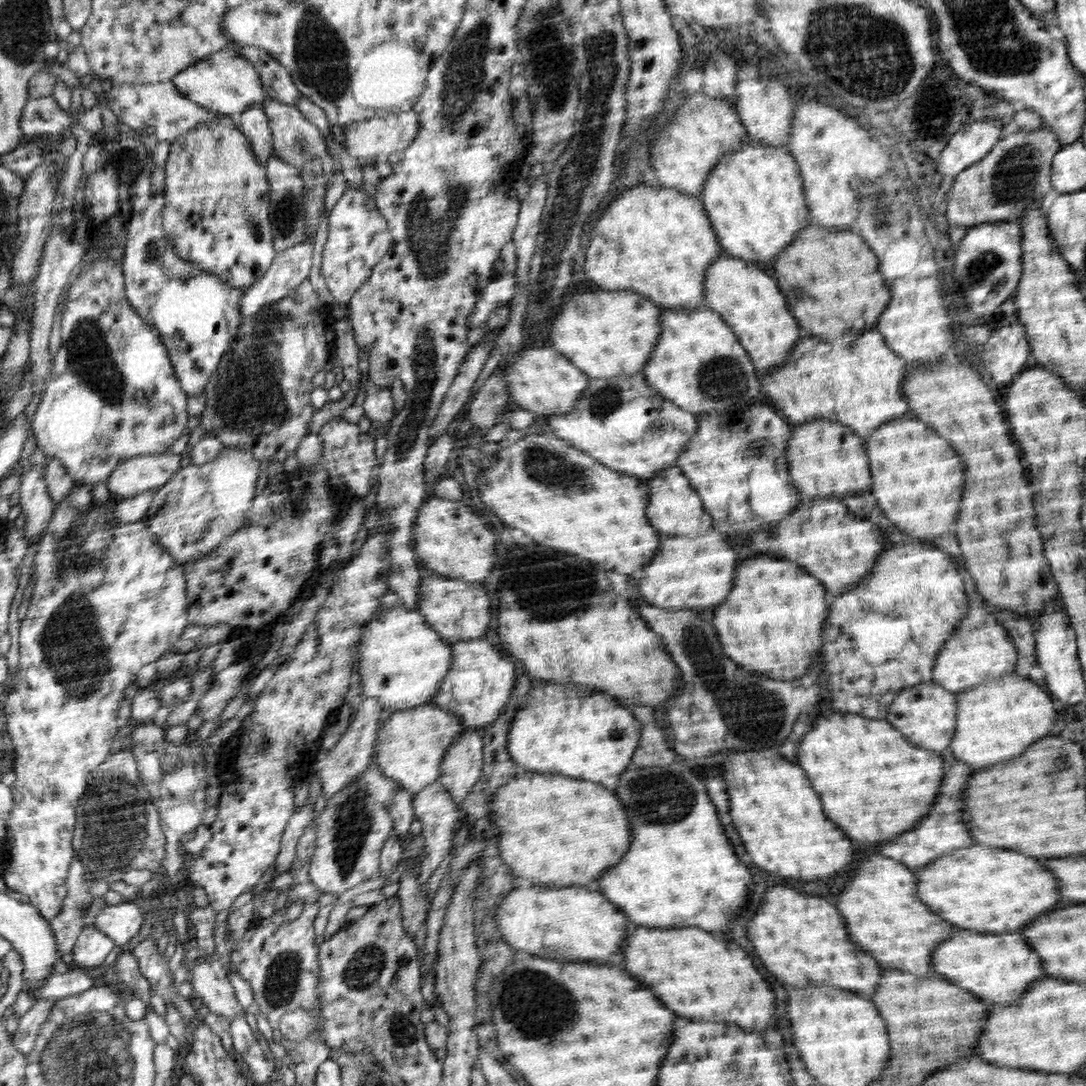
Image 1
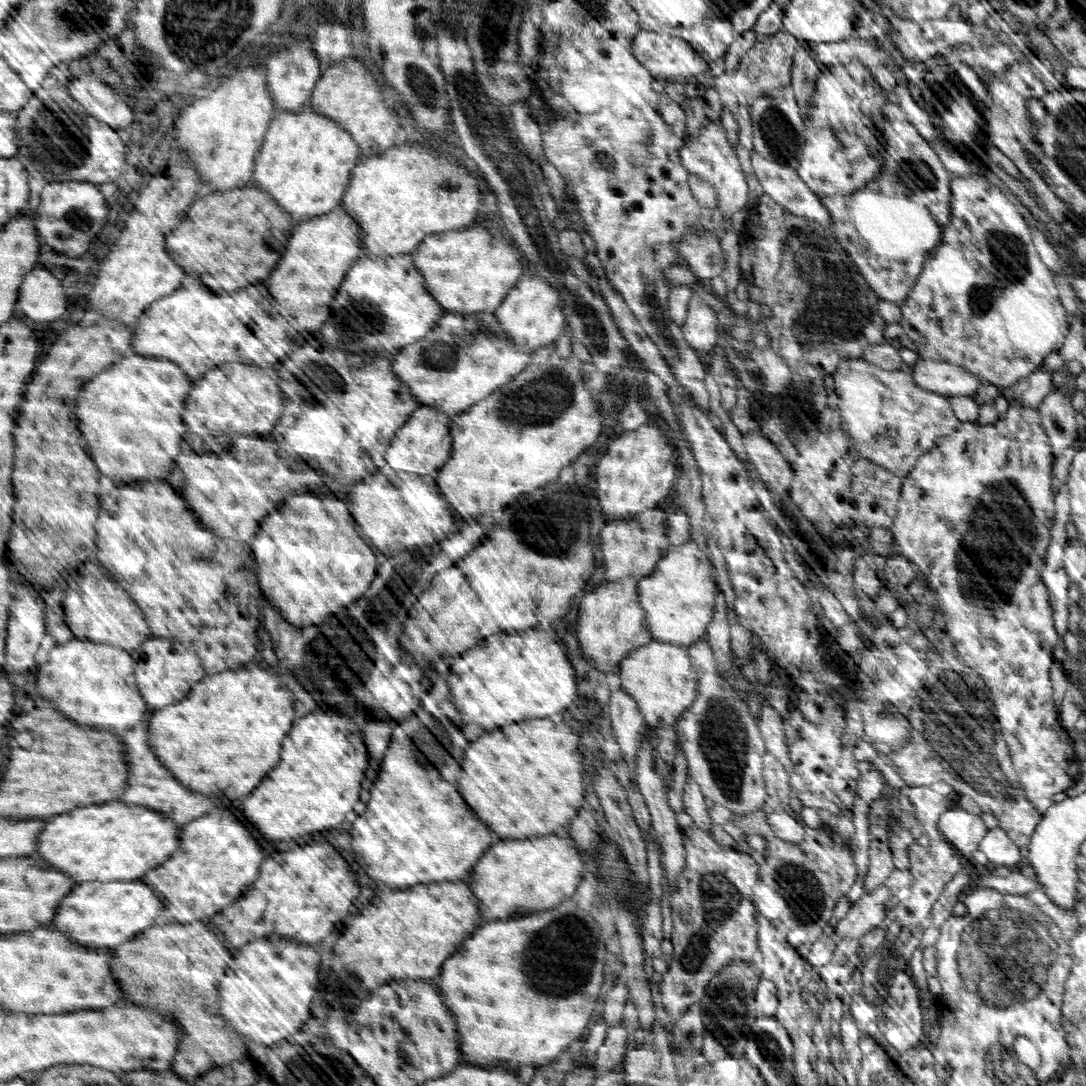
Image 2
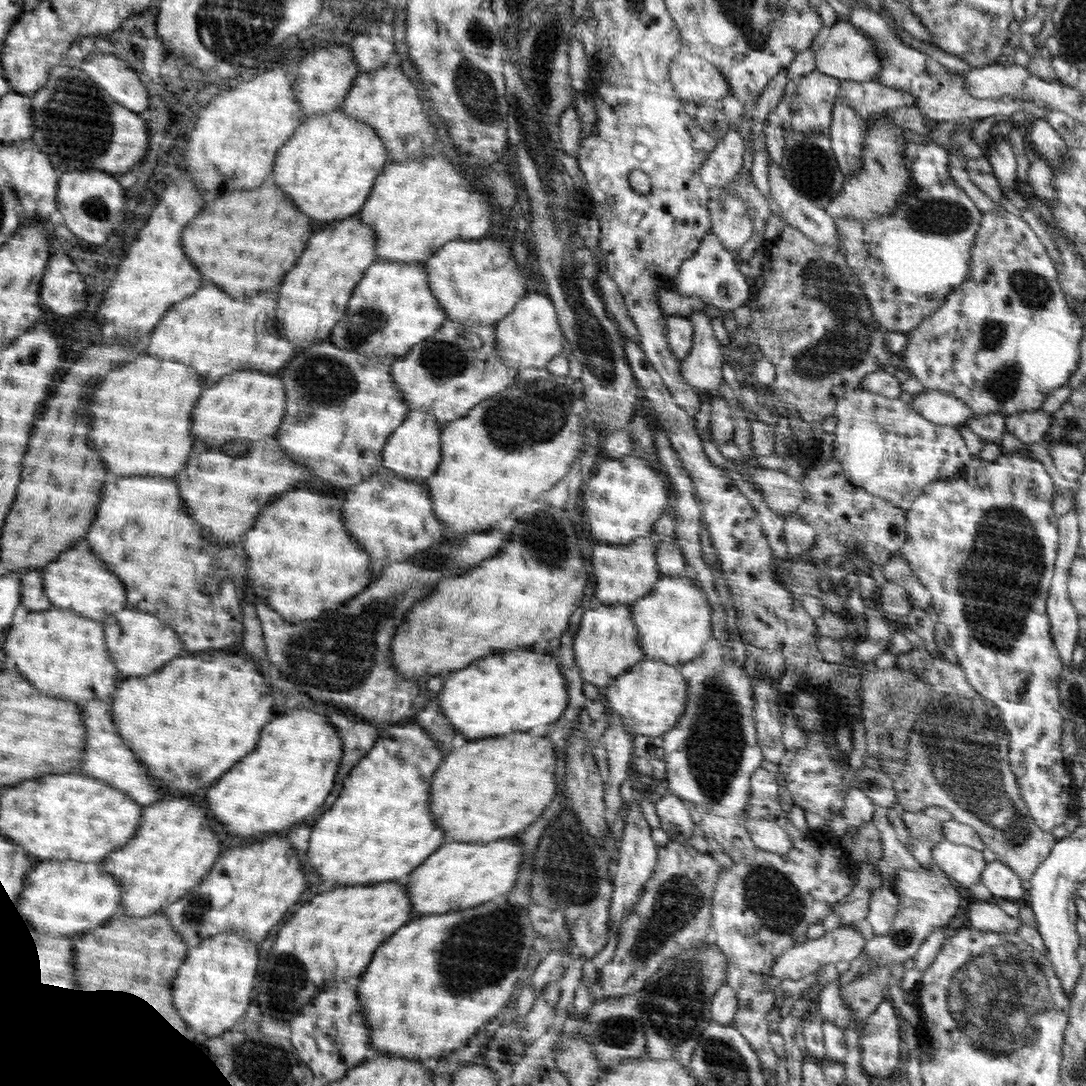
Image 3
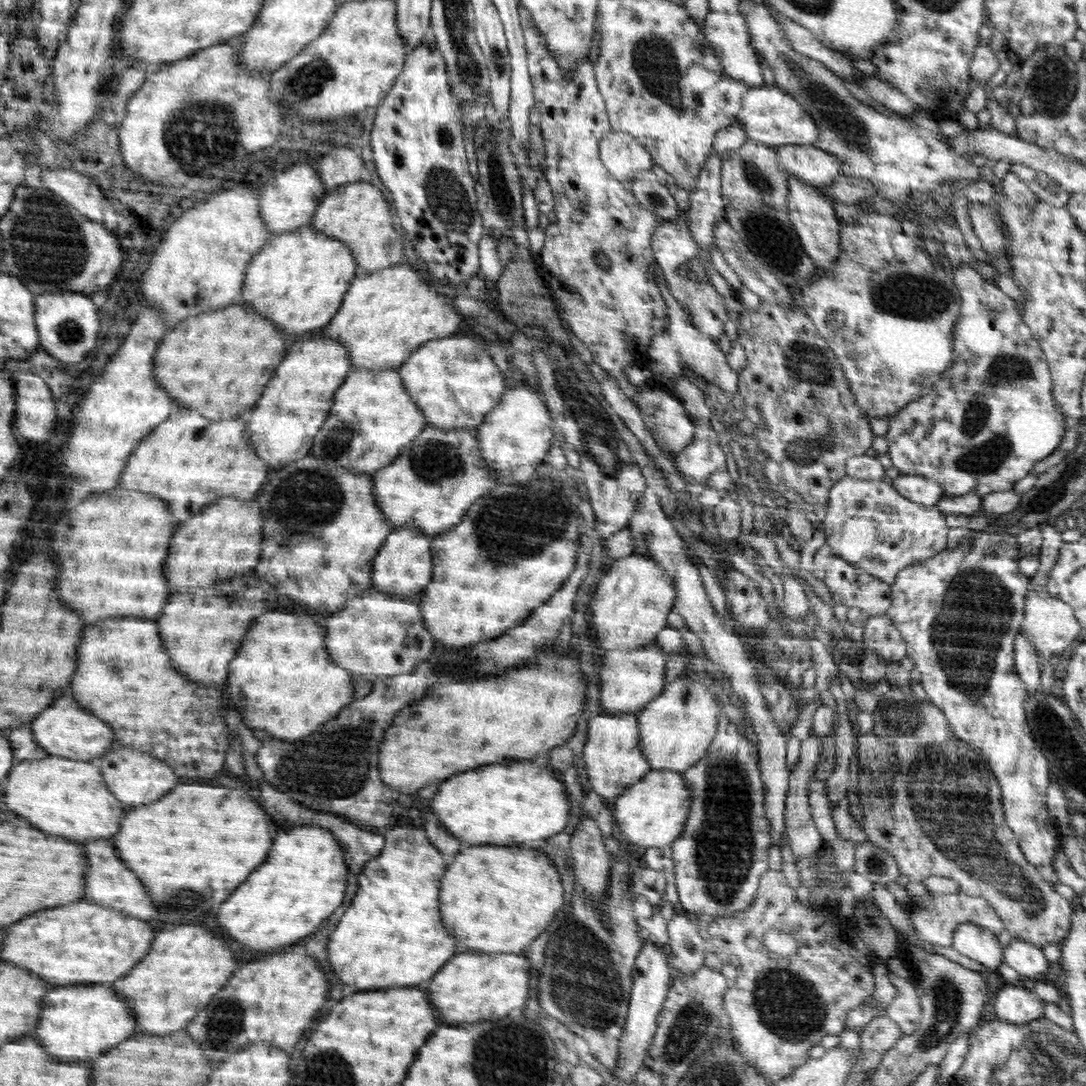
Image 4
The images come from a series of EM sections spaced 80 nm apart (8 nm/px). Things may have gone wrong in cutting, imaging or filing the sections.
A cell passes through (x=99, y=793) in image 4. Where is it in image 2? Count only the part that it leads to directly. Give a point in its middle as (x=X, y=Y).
(x=98, y=688)

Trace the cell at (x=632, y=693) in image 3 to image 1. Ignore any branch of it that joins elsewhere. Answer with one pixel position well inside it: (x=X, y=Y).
(x=412, y=741)

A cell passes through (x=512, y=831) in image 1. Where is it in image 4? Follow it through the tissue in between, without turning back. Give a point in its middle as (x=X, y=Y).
(x=494, y=898)

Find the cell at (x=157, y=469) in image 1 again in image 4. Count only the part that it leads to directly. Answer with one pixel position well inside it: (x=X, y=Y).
(x=924, y=491)

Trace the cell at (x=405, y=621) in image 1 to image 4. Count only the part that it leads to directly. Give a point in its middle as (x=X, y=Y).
(x=678, y=728)

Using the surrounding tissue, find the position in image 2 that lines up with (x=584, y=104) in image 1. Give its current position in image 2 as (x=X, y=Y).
(x=469, y=45)

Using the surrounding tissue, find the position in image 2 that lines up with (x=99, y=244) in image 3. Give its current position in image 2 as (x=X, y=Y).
(x=74, y=250)

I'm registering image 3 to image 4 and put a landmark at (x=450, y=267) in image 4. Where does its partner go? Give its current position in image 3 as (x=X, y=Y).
(x=475, y=171)

